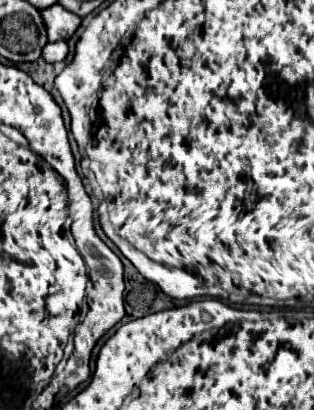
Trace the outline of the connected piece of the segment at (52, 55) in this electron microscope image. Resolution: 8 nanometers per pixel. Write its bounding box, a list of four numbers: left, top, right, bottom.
[42,41,68,63]

